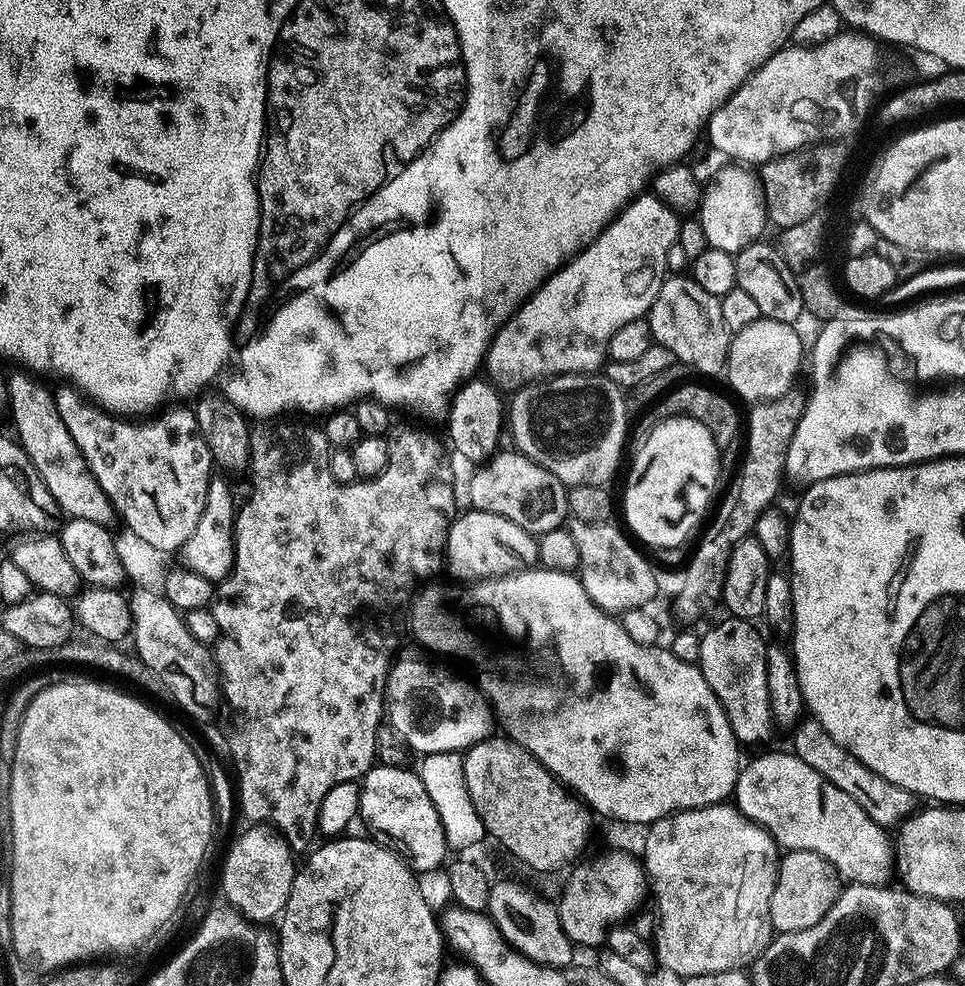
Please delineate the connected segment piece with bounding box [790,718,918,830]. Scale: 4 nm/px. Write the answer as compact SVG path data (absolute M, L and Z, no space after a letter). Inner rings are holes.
M805 719L794 735L796 738L790 745L794 755L802 758L802 762L806 762L808 766L814 766L814 770L818 770L831 784L838 786L838 790L850 794L850 798L854 798L854 802L858 802L858 806L862 806L866 814L870 814L870 818L874 818L874 822L881 824L885 830L891 829L891 824L899 825L917 811L918 797L915 792L894 782L886 782L882 774L874 774L870 766L858 762L854 754L850 754L842 746L838 746L834 738L827 736L817 720Z

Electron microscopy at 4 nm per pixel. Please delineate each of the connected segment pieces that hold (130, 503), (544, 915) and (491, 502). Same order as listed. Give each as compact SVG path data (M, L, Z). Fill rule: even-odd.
M79 399L73 404L61 403L59 413L92 474L107 493L119 517L128 522L126 526L129 531L166 554L175 553L194 534L202 518L208 483L214 473L212 451L208 449L207 439L203 435L196 436L195 414L188 410L165 411L165 416L153 424L136 424L140 422L129 422L124 418L115 420L112 417L115 415L93 406L87 399Z
M496 880L490 890L487 915L516 951L529 956L536 964L567 968L573 963L574 945L560 921L560 909L532 888L516 880Z
M497 451L490 463L480 466L468 484L468 500L478 512L498 514L502 518L510 518L522 530L531 532L539 538L546 532L556 528L564 528L569 519L568 488L550 470L536 464L529 456L519 451ZM486 467L486 468L484 468Z

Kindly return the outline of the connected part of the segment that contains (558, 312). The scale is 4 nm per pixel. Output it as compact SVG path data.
M641 194L617 215L616 219L564 267L528 297L500 327L486 357L487 379L497 389L515 394L541 377L561 374L596 374L609 359L608 343L626 322L647 317L658 290L666 279L667 251L677 243L678 216L655 195Z

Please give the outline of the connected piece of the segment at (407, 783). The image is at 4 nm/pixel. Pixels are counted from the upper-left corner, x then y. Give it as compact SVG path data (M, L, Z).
M408 766L372 767L362 778L359 819L377 828L382 835L397 840L412 855L411 867L423 874L439 869L449 859L450 849L442 830L442 818L438 818L438 810L419 775L410 769Z

